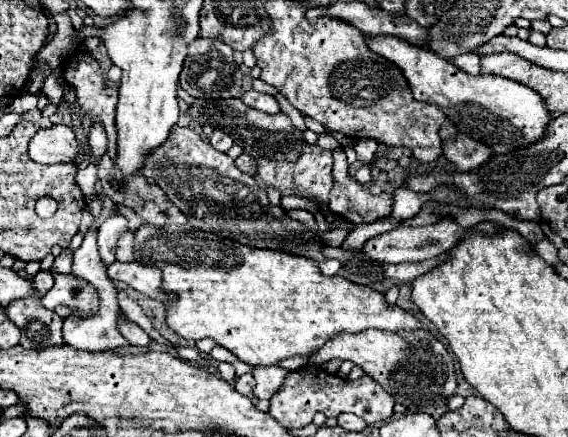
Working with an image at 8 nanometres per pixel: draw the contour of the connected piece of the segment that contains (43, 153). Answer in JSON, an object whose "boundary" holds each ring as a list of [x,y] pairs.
{"boundary":[[[57,124],[49,130],[39,128],[35,138],[29,142],[29,156],[41,164],[63,164],[77,162],[81,144],[69,126]]]}

